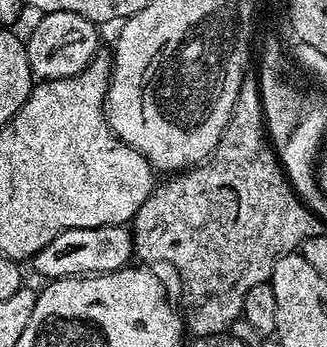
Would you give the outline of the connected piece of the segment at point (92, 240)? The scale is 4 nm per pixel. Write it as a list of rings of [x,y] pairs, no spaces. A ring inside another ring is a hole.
[[[128,225],[124,226],[100,226],[99,228],[71,228],[64,230],[51,244],[44,246],[38,254],[34,254],[31,259],[33,270],[37,274],[42,274],[42,279],[52,280],[54,278],[76,278],[86,274],[106,274],[123,269],[130,265],[133,253],[133,231]]]

